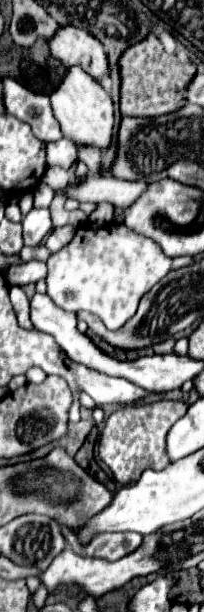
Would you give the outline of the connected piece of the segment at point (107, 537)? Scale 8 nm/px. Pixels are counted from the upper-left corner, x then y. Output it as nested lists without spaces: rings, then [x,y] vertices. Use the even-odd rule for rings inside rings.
[[[62,526],[62,534],[66,536],[66,544],[80,556],[96,556],[104,560],[118,560],[130,552],[134,552],[142,544],[142,536],[136,532],[102,532],[102,536],[94,536],[86,548],[78,544],[78,536],[70,526]]]

